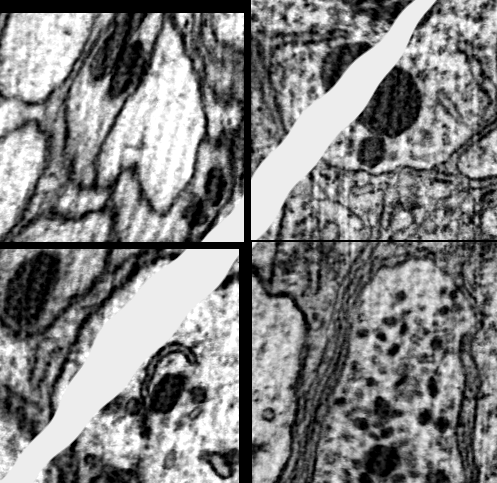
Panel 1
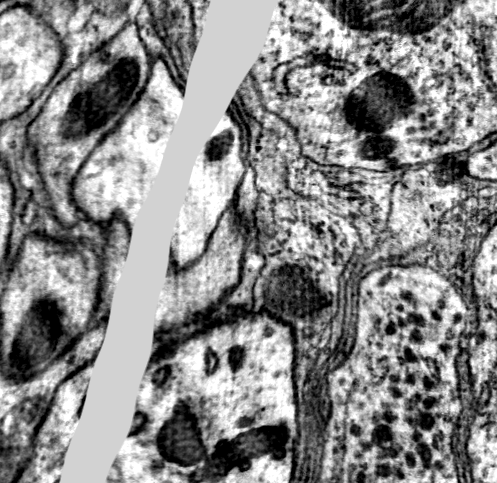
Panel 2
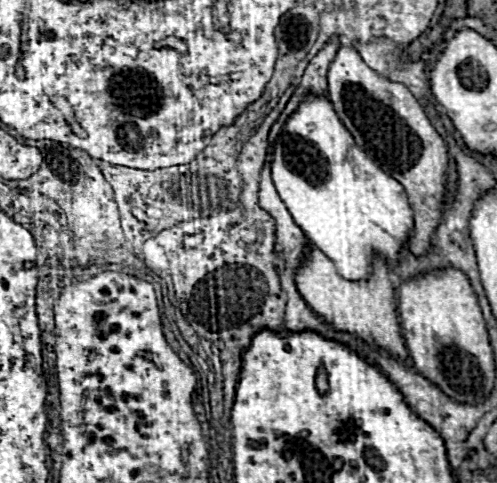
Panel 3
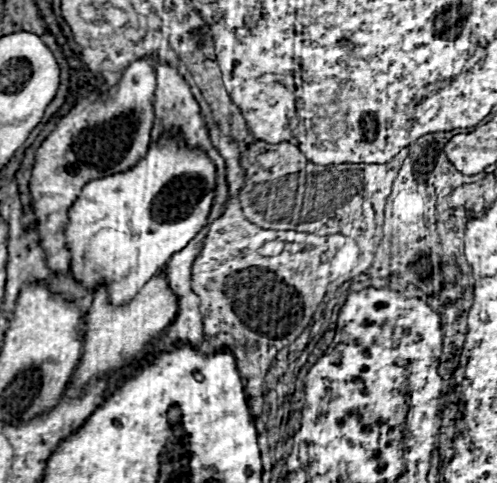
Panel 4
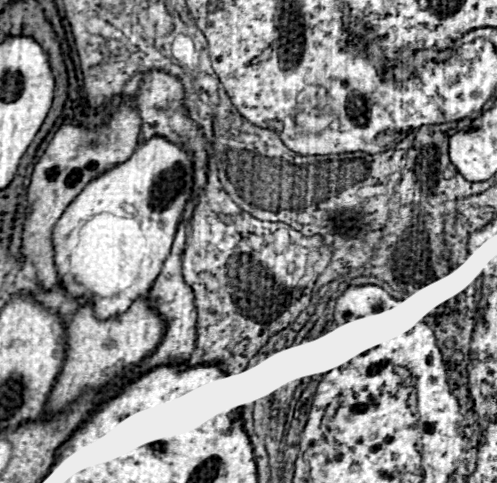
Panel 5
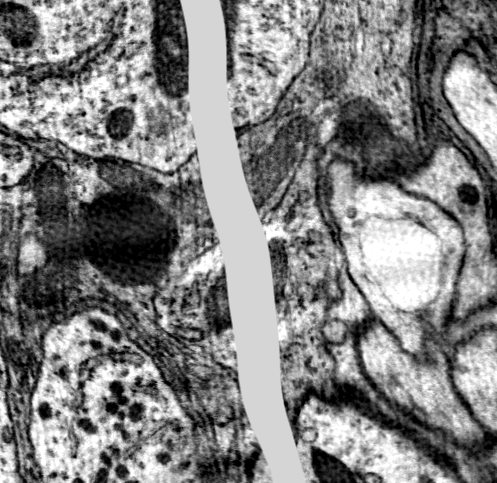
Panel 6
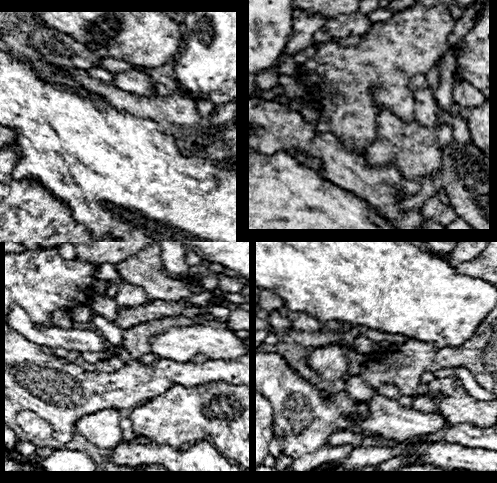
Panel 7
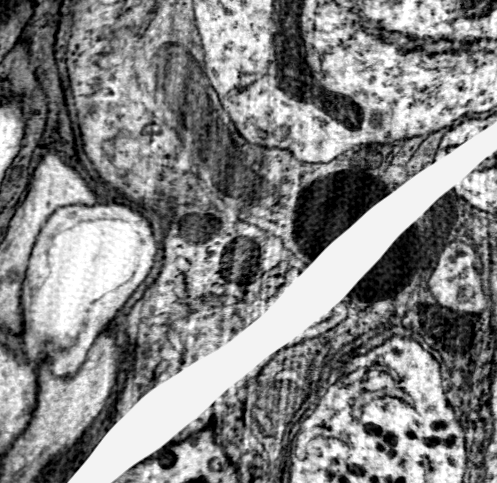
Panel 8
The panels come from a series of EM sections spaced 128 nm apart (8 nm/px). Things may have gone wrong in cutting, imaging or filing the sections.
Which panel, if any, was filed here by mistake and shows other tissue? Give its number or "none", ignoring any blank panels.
7

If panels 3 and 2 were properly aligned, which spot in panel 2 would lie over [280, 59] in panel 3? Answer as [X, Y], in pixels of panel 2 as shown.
[187, 52]

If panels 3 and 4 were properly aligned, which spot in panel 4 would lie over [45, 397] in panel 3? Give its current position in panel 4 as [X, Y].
[447, 396]

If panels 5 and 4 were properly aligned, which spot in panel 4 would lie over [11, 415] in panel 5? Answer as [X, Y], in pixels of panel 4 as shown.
[13, 424]

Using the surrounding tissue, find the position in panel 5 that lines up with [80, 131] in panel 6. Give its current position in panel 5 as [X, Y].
[395, 113]

